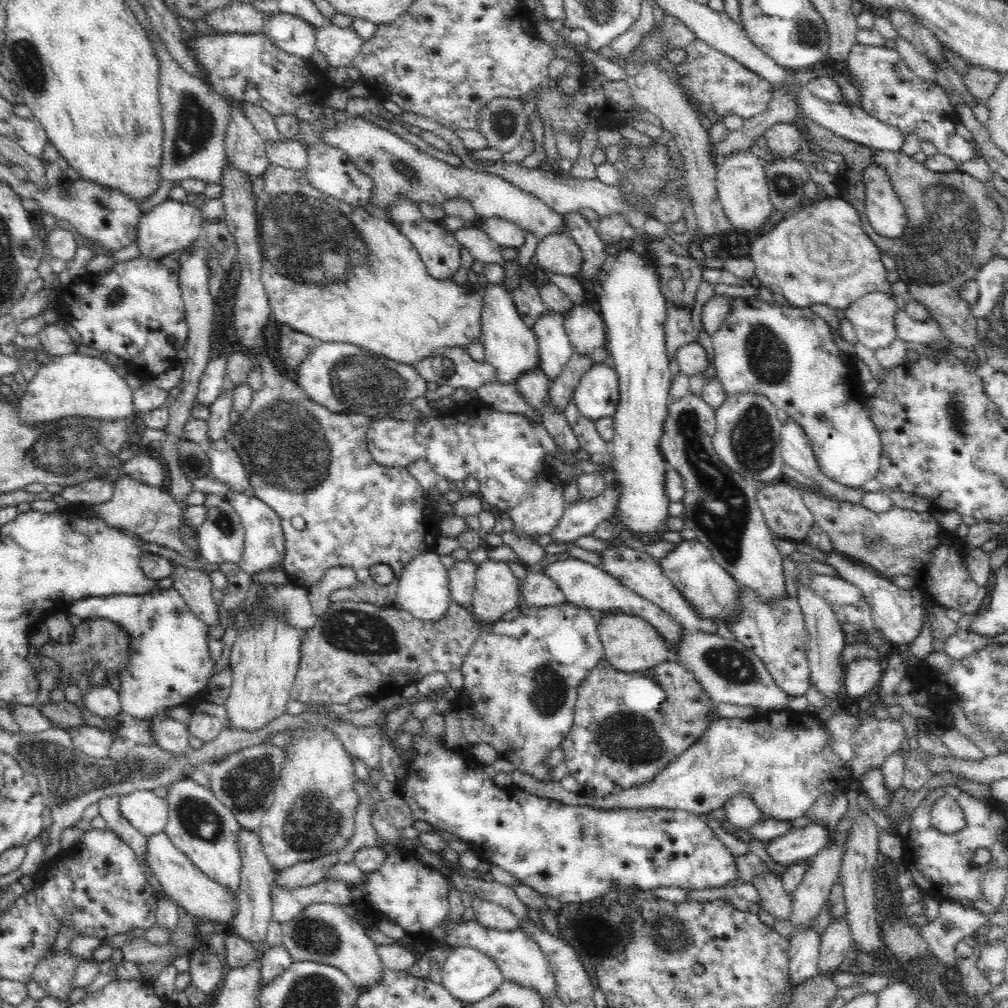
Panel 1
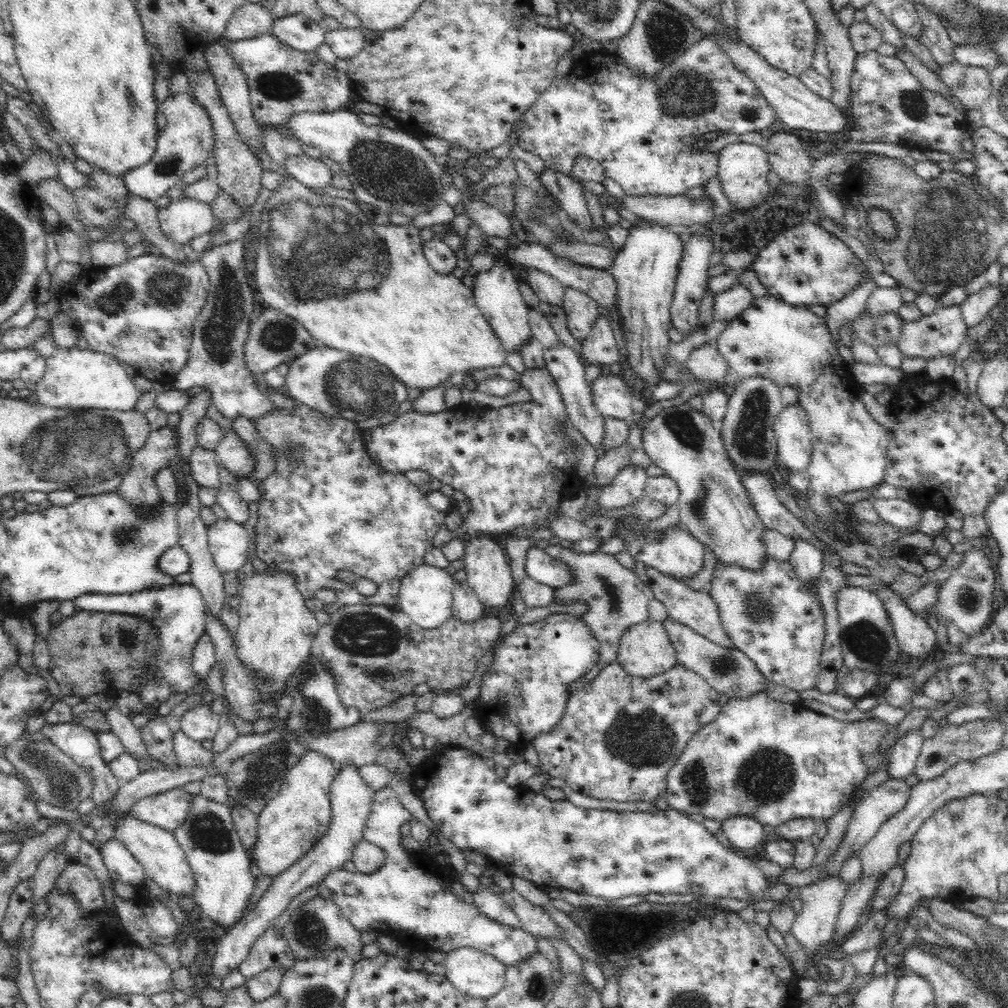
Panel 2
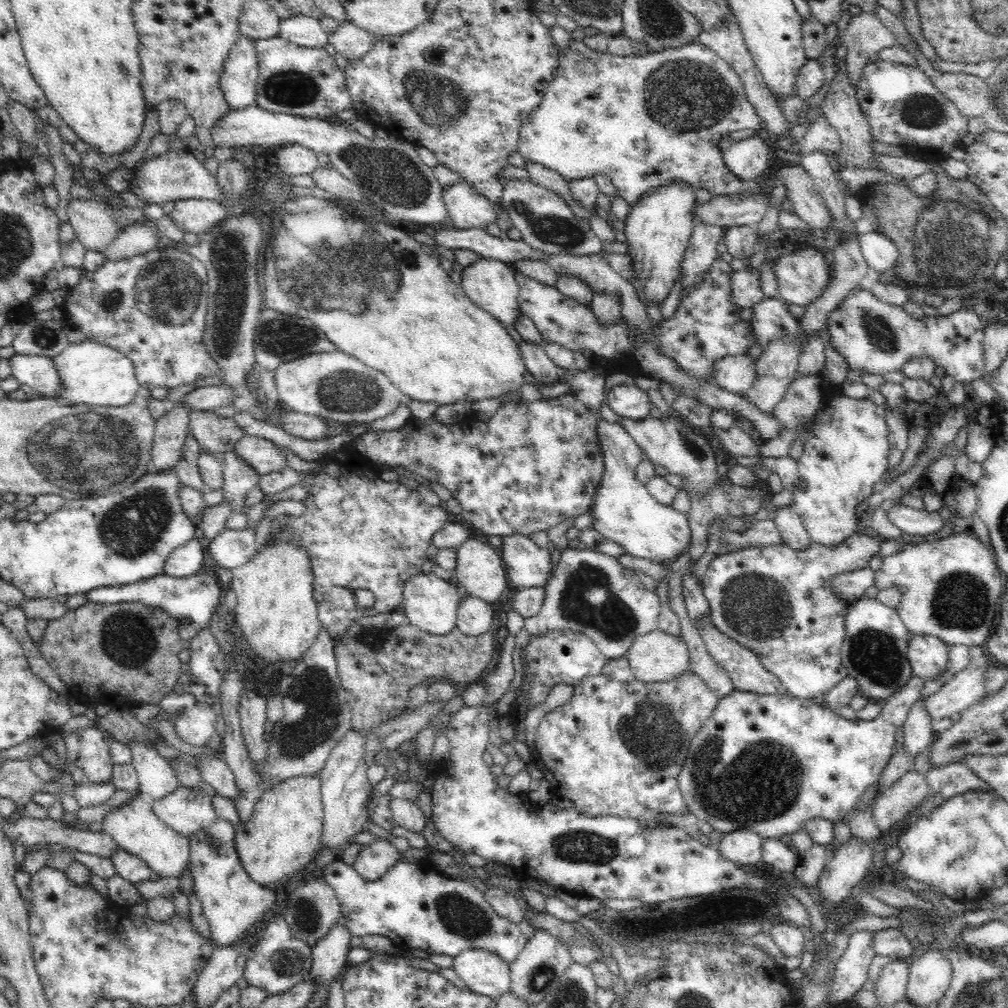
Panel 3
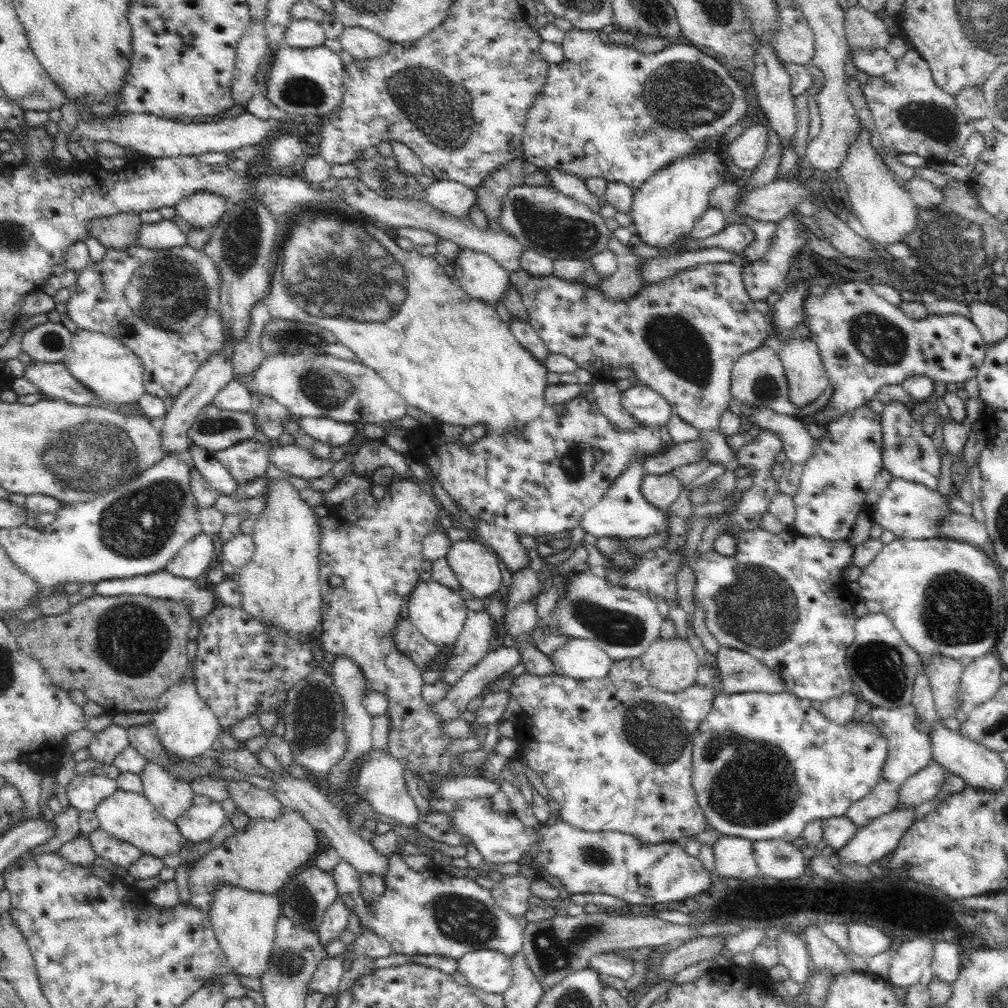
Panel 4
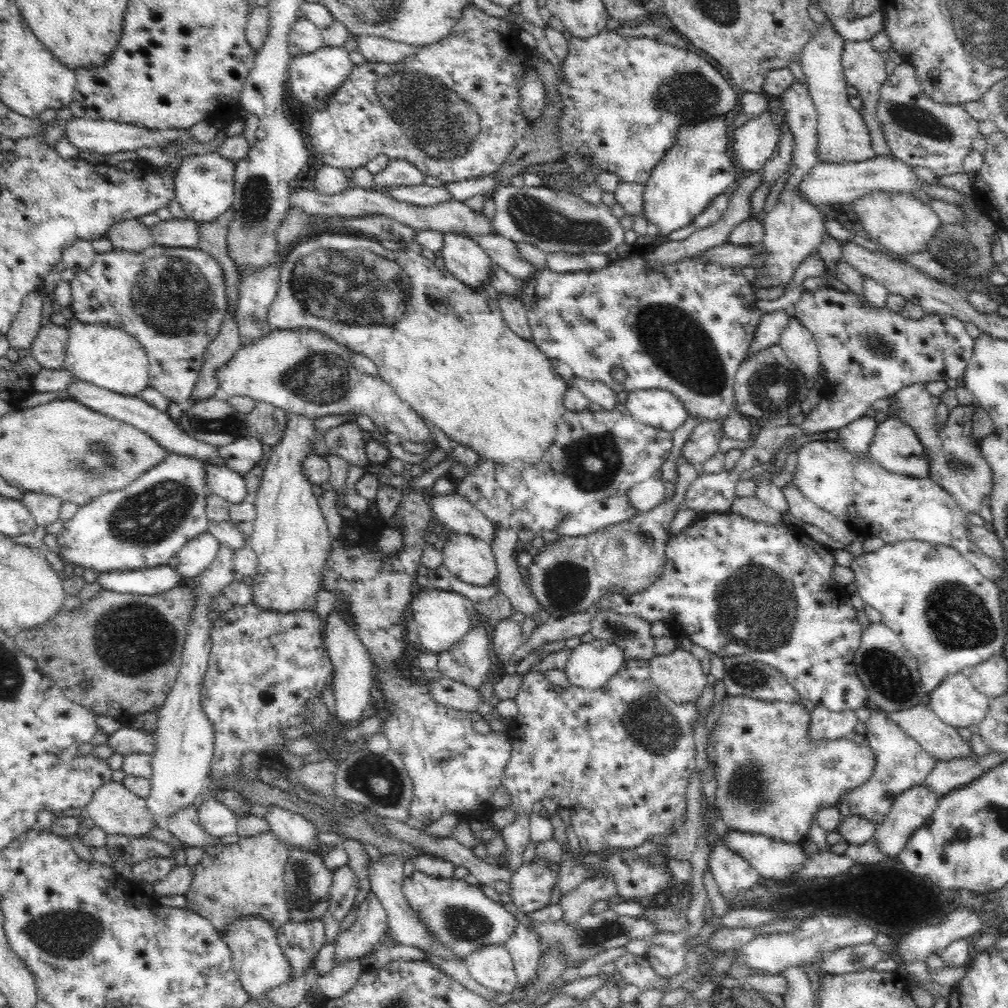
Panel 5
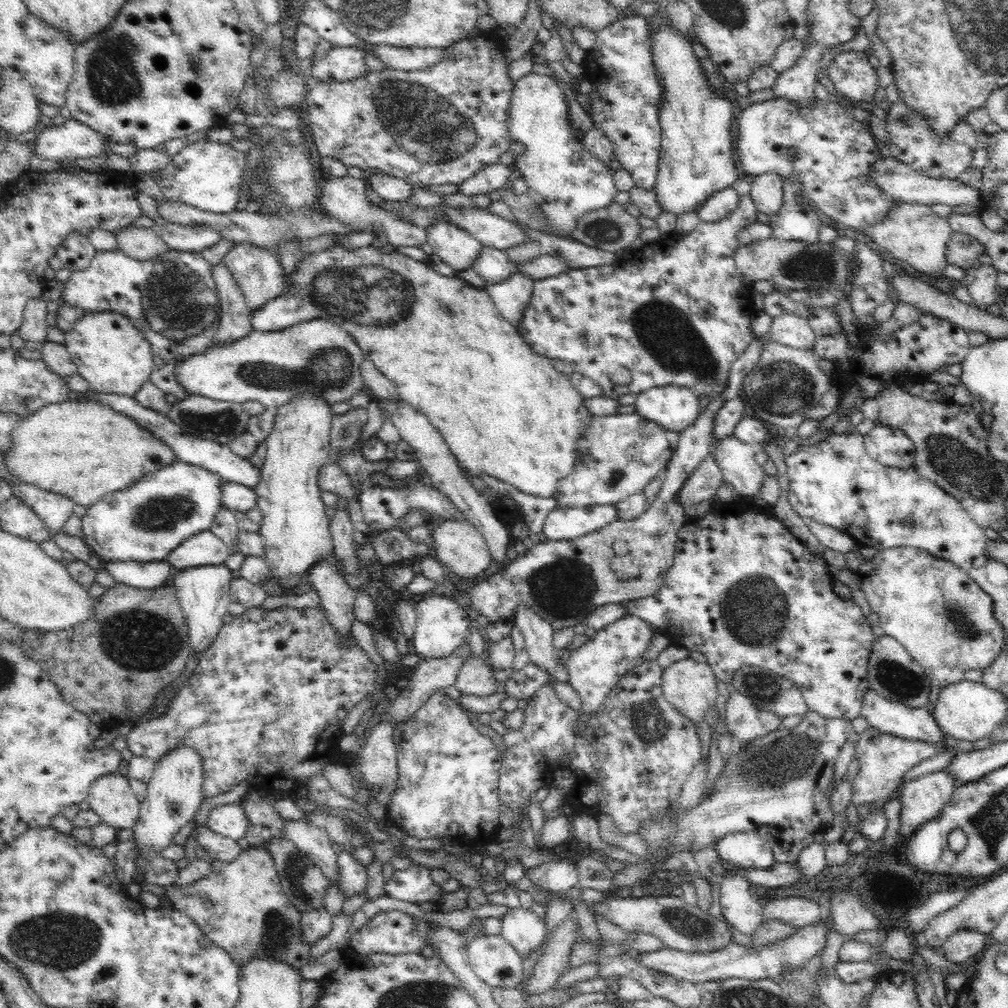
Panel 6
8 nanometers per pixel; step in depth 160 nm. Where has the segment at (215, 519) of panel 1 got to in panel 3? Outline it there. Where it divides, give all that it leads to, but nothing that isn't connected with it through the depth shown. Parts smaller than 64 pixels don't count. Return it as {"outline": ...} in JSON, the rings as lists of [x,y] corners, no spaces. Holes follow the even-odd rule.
{"outline":[[[257,525],[244,530],[226,529],[212,539],[208,552],[218,567],[234,569],[247,564],[258,552],[256,544]]]}

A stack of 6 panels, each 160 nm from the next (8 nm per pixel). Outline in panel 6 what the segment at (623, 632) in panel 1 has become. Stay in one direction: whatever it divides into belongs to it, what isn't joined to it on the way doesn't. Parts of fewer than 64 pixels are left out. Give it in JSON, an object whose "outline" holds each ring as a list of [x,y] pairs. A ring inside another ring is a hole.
{"outline":[[[686,658],[686,660],[680,660],[664,670],[664,676],[662,676],[663,695],[672,707],[698,728],[697,726],[701,722],[706,723],[705,717],[708,710],[716,706],[716,698],[718,697],[716,679],[708,664]]]}

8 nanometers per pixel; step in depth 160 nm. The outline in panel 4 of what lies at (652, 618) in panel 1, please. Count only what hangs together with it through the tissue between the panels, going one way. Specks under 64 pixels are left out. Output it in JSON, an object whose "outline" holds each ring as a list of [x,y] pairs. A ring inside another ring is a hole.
{"outline":[[[473,519],[472,521],[476,522],[474,530],[478,540],[479,537],[484,540],[485,545],[492,548],[512,574],[529,567],[531,562],[529,550],[522,546],[518,535],[484,520]]]}

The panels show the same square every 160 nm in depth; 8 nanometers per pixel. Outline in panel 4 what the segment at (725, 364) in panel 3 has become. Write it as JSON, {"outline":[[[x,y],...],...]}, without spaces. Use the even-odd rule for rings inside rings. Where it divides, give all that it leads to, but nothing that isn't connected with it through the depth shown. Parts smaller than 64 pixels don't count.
{"outline":[[[771,344],[761,345],[756,350],[741,355],[734,363],[730,388],[732,396],[746,407],[766,407],[778,414],[790,416],[798,412],[789,395],[788,377],[783,362]]]}

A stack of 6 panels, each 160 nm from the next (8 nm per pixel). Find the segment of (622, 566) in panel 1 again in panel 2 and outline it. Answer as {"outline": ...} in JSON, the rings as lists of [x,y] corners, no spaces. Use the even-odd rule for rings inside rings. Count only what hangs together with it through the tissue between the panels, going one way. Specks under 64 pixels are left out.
{"outline":[[[636,561],[636,568],[634,574],[644,585],[650,587],[654,594],[652,595],[656,600],[664,603],[667,608],[668,617],[673,618],[676,622],[681,622],[689,626],[694,632],[706,637],[706,639],[720,645],[724,649],[734,649],[731,638],[723,629],[717,605],[710,597],[708,592],[696,592],[684,584],[680,584],[673,576],[661,574],[658,570]]]}

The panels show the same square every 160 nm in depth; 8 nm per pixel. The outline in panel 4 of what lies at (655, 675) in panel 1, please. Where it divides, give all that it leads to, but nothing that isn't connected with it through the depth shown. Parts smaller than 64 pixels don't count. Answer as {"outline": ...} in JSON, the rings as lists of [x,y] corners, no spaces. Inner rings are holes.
{"outline":[[[626,658],[625,660],[614,661],[608,676],[601,679],[578,680],[556,674],[535,676],[526,672],[516,677],[510,690],[507,691],[510,697],[516,699],[521,708],[520,713],[516,715],[514,720],[514,739],[518,747],[517,758],[526,758],[526,766],[540,776],[553,800],[560,805],[561,819],[572,825],[574,829],[586,832],[620,831],[648,844],[677,841],[704,831],[706,817],[702,807],[696,801],[695,790],[691,781],[693,775],[693,743],[690,738],[712,708],[713,698],[715,697],[713,687],[694,685],[680,692],[662,692],[649,683],[647,671],[644,669],[640,658]]]}

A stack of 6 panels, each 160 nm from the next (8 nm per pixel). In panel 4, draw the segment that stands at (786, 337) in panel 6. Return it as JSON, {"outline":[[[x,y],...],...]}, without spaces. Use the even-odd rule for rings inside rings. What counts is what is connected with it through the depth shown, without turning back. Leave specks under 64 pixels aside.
{"outline":[[[790,338],[784,342],[776,341],[772,344],[777,352],[788,377],[789,395],[792,404],[797,406],[806,406],[813,400],[816,400],[826,388],[828,388],[828,373],[824,363],[821,361],[818,345],[810,338]]]}

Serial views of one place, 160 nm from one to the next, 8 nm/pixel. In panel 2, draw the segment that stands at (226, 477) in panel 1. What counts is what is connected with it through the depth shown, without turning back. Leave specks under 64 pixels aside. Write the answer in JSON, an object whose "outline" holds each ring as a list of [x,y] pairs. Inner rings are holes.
{"outline":[[[233,429],[225,431],[224,438],[214,451],[220,467],[223,466],[245,478],[254,470],[257,463],[255,455]]]}

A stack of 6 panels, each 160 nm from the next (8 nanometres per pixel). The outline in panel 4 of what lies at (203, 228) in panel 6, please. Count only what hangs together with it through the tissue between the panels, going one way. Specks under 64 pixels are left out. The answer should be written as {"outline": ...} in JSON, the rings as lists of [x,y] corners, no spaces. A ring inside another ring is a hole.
{"outline":[[[162,219],[155,223],[142,223],[137,245],[150,250],[164,250],[187,244],[187,234],[172,221]]]}

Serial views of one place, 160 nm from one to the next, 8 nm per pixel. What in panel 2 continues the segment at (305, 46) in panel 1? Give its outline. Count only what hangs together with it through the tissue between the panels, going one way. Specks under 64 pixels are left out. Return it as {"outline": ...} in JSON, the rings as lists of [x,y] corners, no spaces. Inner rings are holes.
{"outline":[[[305,14],[274,19],[271,30],[280,41],[302,52],[315,52],[325,42],[325,30]]]}

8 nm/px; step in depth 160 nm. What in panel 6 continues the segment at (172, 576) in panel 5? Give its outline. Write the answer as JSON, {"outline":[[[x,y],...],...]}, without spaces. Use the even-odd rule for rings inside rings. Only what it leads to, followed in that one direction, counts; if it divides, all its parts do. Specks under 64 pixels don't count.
{"outline":[[[120,561],[105,564],[116,583],[121,583],[138,589],[153,590],[166,584],[170,576],[170,564],[165,561]]]}

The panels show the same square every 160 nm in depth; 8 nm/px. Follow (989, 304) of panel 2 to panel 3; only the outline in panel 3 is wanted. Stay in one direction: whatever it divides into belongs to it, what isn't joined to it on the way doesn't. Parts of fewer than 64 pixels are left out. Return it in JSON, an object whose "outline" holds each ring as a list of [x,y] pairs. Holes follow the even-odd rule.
{"outline":[[[858,286],[851,290],[848,296],[830,312],[825,325],[829,329],[828,340],[826,341],[846,361],[848,371],[860,370],[863,374],[883,375],[884,373],[900,371],[912,359],[928,357],[934,363],[934,368],[942,368],[944,376],[952,376],[958,382],[968,385],[972,380],[984,376],[983,322],[970,309],[962,308],[948,314],[948,316],[926,315],[924,318],[917,319],[910,316],[903,307],[878,300],[878,297],[872,294],[871,289]]]}

